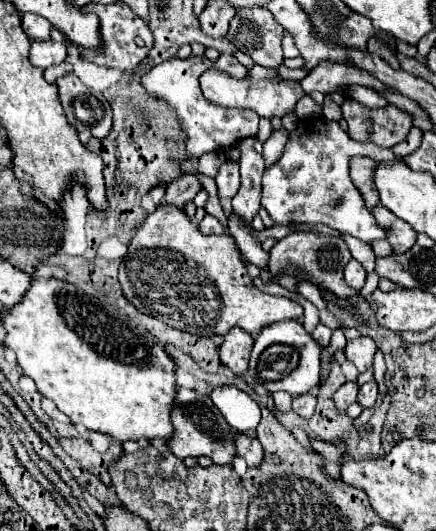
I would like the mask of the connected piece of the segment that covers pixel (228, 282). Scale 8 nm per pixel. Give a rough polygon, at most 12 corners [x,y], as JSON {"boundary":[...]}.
{"boundary":[[158,205],[120,285],[196,335],[256,337],[302,305],[252,283],[230,235]]}

